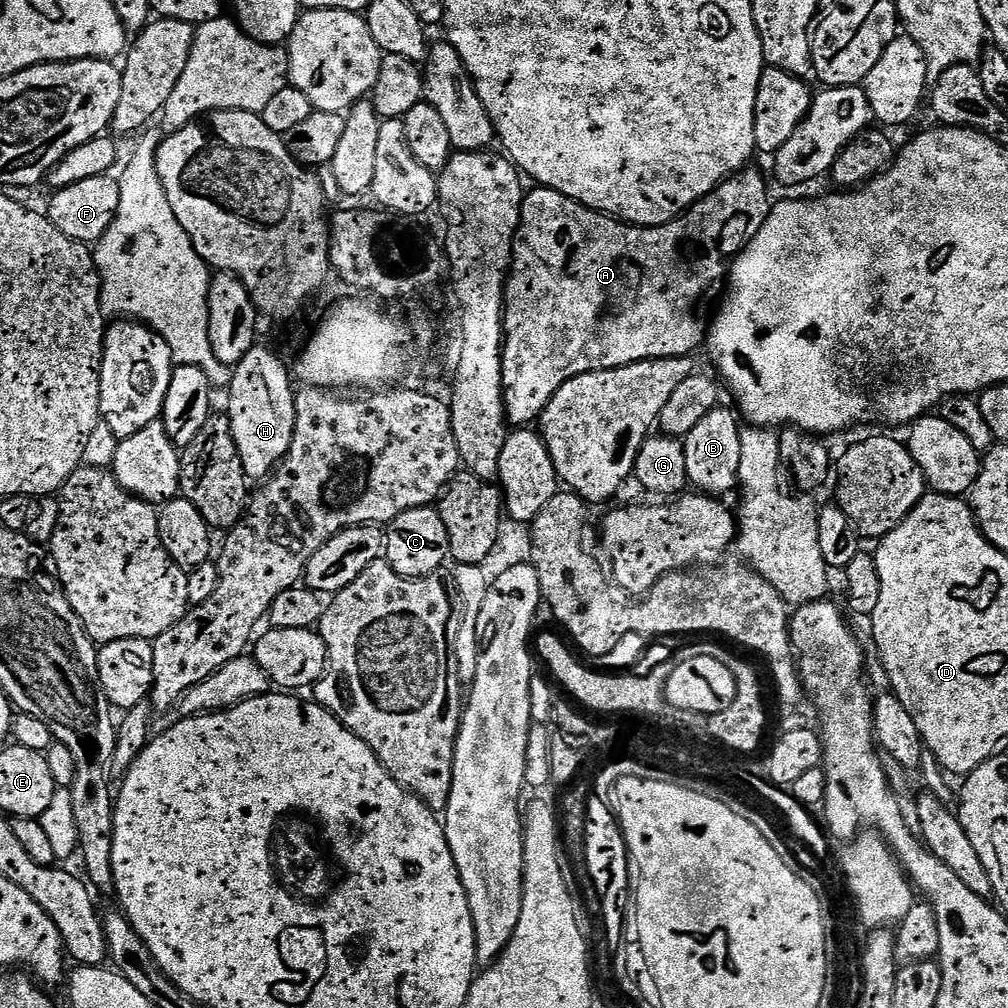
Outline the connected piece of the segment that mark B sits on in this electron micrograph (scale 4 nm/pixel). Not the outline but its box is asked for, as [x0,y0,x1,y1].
[683,406,742,498]

